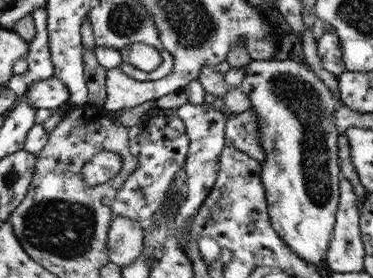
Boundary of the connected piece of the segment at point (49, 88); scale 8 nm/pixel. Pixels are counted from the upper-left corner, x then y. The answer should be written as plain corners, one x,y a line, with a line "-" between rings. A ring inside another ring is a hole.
56,77
34,83
28,89
28,100
36,109
54,109
69,99
69,89

